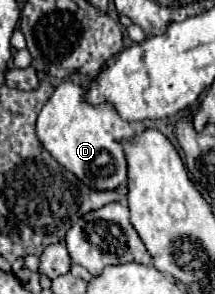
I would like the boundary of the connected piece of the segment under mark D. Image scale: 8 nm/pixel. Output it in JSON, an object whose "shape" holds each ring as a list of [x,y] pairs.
{"shape":[[[69,81],[61,83],[37,117],[37,139],[57,163],[71,171],[79,181],[87,181],[89,189],[119,189],[127,183],[127,161],[119,141],[133,137],[135,129],[131,123],[123,121],[109,103],[93,107],[83,101],[83,95],[85,89],[81,85]]]}

